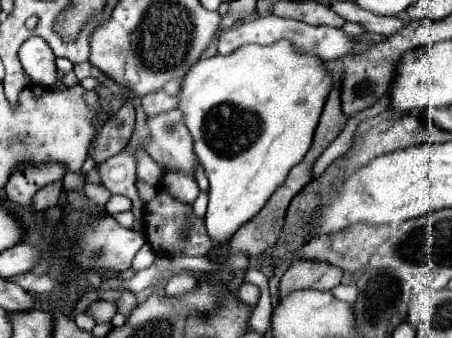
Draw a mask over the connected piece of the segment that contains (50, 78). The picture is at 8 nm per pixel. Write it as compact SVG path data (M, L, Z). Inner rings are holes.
M29 37L19 49L19 59L35 85L63 85L63 81L57 79L55 55L41 37Z

